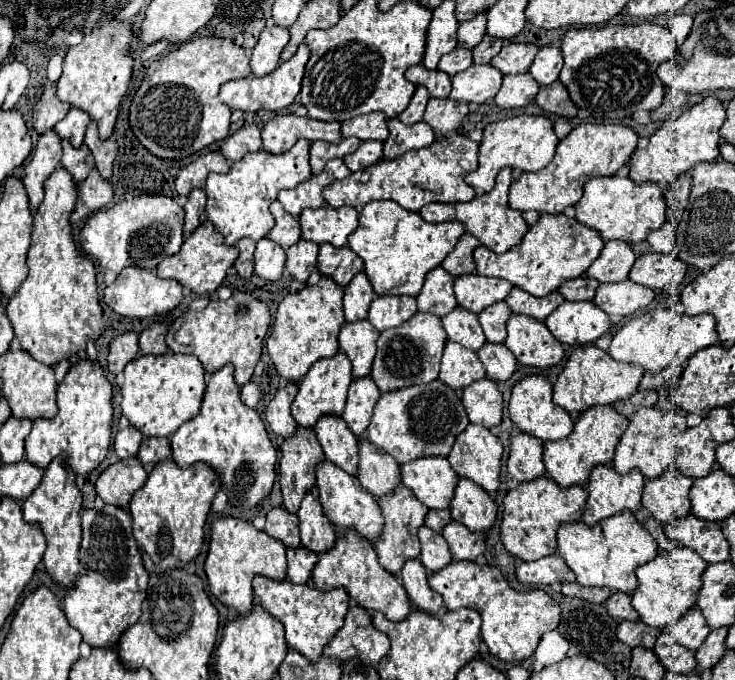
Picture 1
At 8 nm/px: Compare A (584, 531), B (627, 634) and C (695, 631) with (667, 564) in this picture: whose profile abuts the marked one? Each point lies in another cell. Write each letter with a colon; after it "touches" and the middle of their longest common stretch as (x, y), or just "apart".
A: touches (636, 574)
B: touches (649, 625)
C: touches (681, 617)

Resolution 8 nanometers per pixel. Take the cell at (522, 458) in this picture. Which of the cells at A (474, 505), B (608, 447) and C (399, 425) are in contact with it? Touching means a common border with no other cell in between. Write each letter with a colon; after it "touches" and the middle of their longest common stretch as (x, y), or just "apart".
A: apart
B: touches (543, 459)
C: apart

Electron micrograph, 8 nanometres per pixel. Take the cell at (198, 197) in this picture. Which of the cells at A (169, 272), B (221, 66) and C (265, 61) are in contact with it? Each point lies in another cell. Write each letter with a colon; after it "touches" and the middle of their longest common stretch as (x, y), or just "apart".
A: touches (194, 230)
B: apart
C: apart

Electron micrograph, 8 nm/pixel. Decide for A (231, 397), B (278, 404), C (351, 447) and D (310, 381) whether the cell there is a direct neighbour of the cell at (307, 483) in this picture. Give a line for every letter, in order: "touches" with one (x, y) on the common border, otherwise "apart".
A: touches (278, 459)
B: touches (291, 436)
C: touches (319, 443)
D: touches (304, 428)

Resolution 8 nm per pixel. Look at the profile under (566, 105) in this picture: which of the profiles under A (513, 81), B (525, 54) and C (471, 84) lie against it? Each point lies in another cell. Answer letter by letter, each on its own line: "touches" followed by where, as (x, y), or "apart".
A: touches (536, 94)
B: apart
C: apart

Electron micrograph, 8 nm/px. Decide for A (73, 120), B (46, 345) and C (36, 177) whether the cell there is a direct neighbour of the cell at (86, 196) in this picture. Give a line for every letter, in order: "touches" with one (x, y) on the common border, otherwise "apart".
A: apart
B: touches (74, 206)
C: apart

